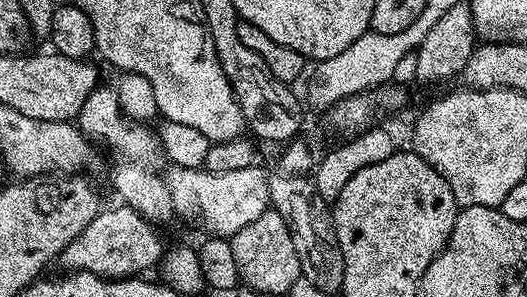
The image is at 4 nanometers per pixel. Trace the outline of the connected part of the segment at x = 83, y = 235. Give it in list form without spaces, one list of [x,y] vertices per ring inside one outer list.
[[[116,204],[113,210],[108,208],[101,209],[98,216],[94,216],[94,220],[90,220],[90,224],[86,224],[86,228],[82,228],[82,232],[78,232],[78,236],[74,236],[74,240],[70,240],[70,244],[66,244],[66,248],[60,253],[59,265],[64,265],[65,271],[82,271],[97,274],[99,278],[115,280],[118,278],[135,278],[143,275],[144,270],[159,267],[165,253],[166,245],[160,239],[160,234],[155,225],[149,222],[147,218],[141,216],[137,210],[132,210],[129,206]]]

